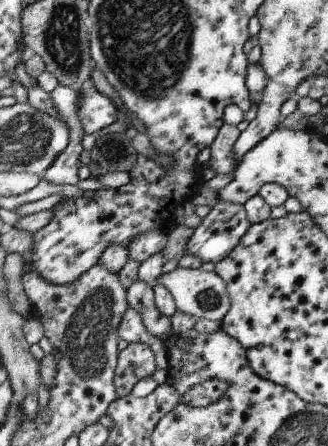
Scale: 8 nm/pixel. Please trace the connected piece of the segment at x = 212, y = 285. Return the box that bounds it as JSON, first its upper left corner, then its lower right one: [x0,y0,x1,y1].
[158,265,231,322]

